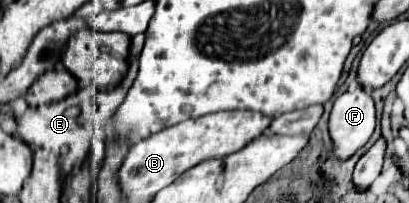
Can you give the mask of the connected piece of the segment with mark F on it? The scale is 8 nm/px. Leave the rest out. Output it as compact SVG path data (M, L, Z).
M361 87L335 99L329 117L329 135L333 141L333 157L337 161L351 159L373 135L375 105Z

